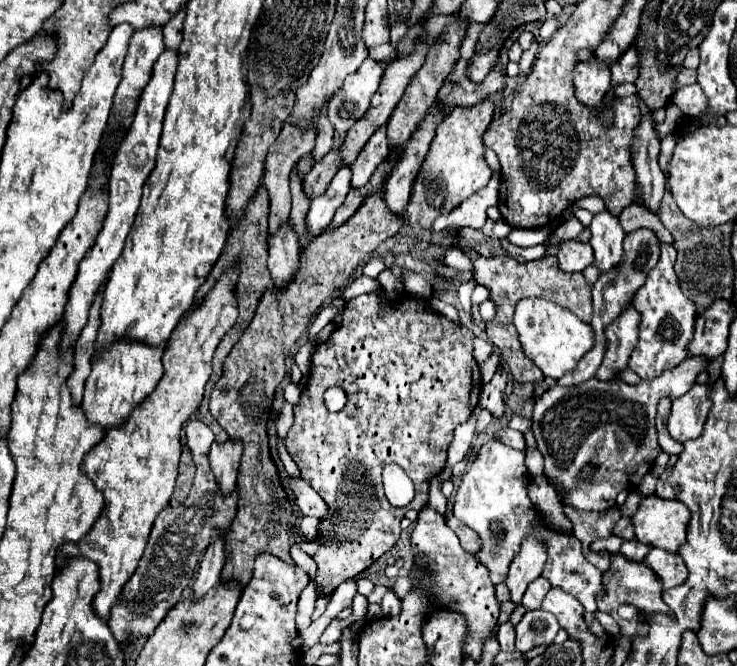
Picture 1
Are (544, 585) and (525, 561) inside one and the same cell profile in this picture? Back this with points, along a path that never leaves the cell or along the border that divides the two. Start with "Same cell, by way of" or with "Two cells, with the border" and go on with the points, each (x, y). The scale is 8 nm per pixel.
Two cells, with the border (523, 606), (522, 598), (524, 597), (524, 594), (526, 593), (528, 586), (541, 575)

